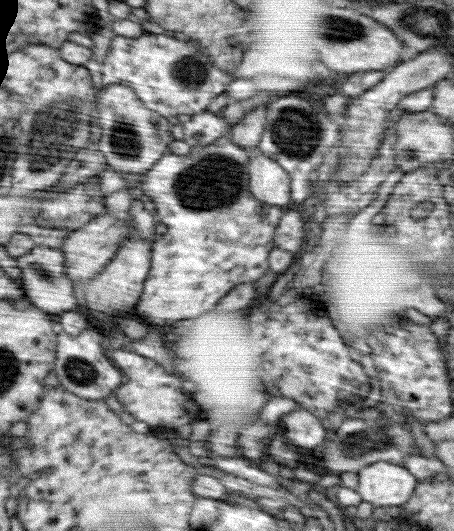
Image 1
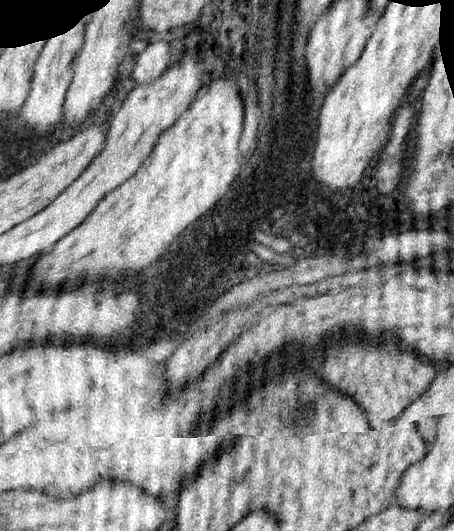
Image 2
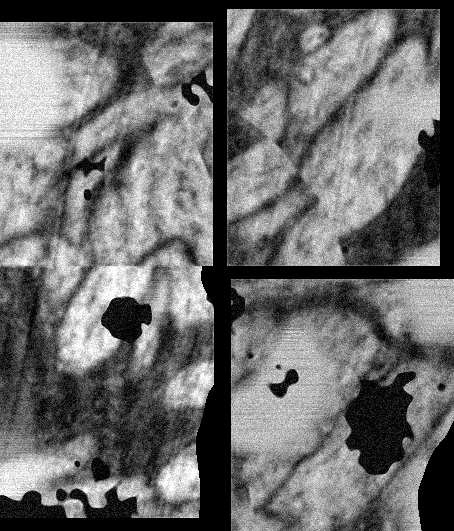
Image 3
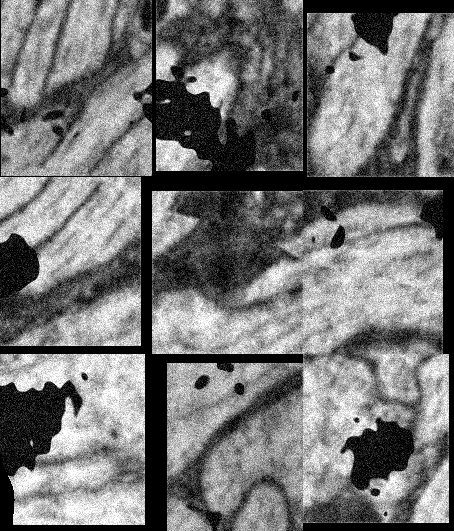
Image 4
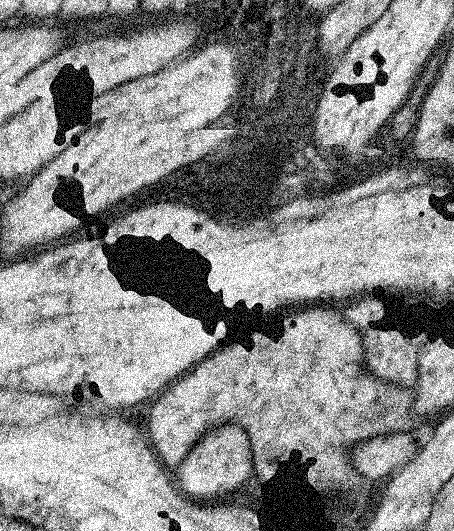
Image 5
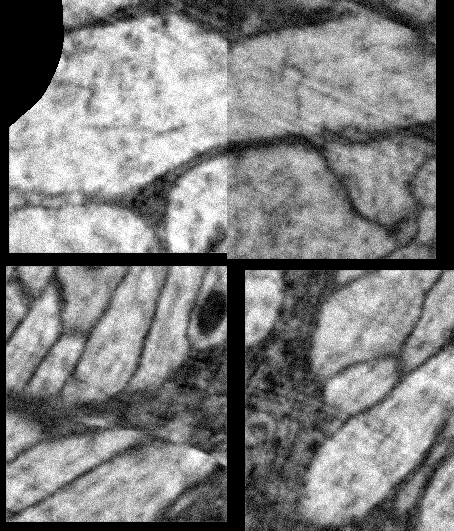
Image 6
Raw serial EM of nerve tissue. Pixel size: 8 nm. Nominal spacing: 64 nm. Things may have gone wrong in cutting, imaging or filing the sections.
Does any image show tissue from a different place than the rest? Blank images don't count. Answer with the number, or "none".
1

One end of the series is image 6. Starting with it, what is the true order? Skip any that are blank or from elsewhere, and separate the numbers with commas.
6, 5, 4, 2, 3

